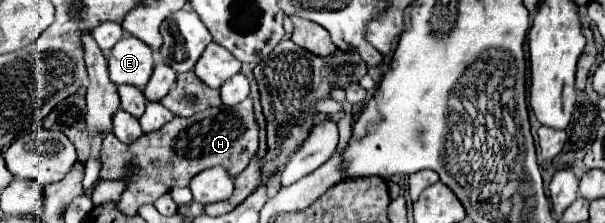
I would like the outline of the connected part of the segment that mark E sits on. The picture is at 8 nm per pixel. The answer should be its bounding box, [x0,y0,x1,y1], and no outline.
[109,36,155,88]

